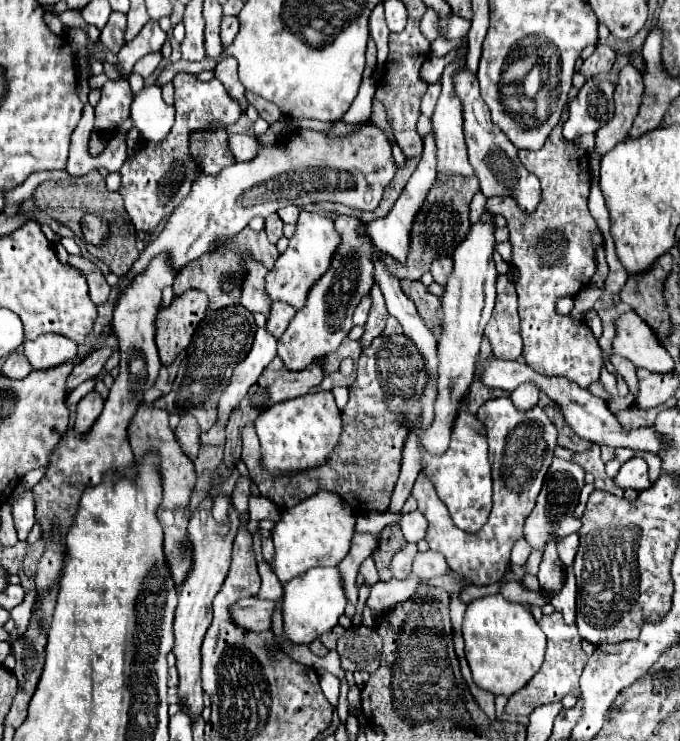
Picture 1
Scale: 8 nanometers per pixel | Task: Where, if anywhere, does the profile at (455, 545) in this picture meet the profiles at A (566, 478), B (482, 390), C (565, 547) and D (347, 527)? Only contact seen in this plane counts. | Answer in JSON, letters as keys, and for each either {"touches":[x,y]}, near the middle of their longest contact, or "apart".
{"A":{"touches":[536,498]},"B":{"touches":[488,400]},"C":"apart","D":"apart"}

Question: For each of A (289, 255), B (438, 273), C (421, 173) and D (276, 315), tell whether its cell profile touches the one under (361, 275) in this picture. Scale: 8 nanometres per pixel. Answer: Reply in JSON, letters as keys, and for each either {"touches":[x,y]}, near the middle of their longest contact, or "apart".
{"A":{"touches":[329,265]},"B":"apart","C":{"touches":[369,239]},"D":{"touches":[287,326]}}

